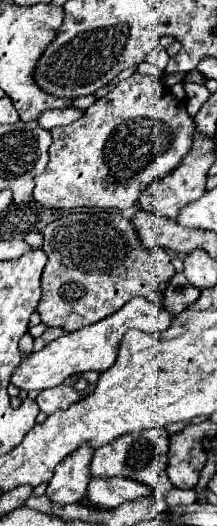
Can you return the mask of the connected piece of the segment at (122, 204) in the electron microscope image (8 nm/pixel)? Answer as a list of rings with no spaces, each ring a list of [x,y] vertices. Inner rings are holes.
[[[134,73],[118,83],[106,97],[98,99],[86,109],[86,115],[66,127],[52,129],[50,161],[46,171],[34,179],[34,199],[44,207],[70,209],[70,207],[100,207],[100,209],[128,209],[136,205],[138,195],[158,177],[168,175],[178,167],[180,159],[192,147],[194,121],[186,113],[184,101],[178,101],[156,85],[148,75]]]

